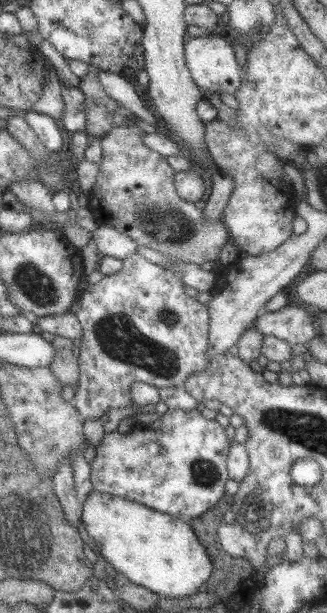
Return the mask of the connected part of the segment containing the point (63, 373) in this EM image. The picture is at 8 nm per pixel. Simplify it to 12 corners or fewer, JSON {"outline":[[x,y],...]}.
{"outline":[[73,340],[51,341],[48,365],[63,385],[78,388],[80,369]]}

